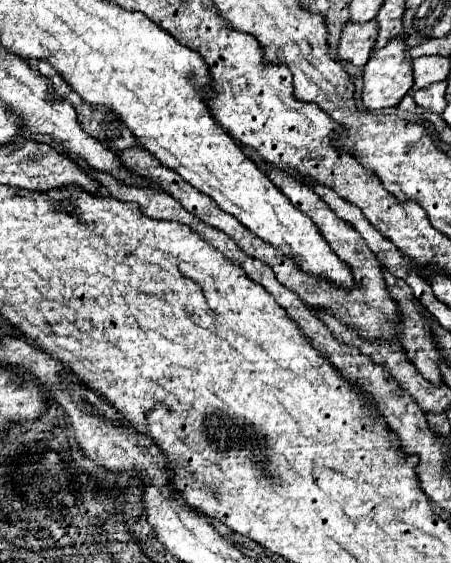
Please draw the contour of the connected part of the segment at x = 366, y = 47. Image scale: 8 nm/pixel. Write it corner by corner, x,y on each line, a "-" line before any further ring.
369,20
365,24
347,24
341,32
337,44
337,56
341,60
349,60
353,66
365,66
367,58
371,56
373,42
377,38
377,22

